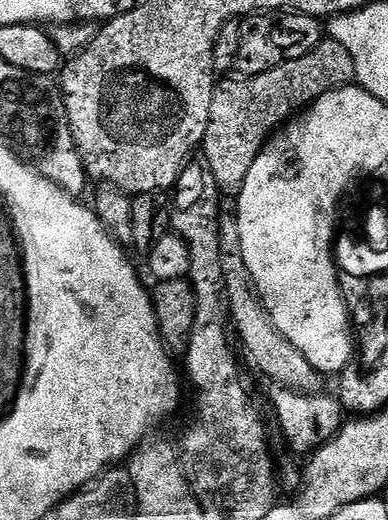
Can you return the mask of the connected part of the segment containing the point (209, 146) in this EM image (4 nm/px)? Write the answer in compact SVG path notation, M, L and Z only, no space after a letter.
M324 38L320 44L309 54L301 58L293 58L289 62L281 62L281 66L273 66L256 76L243 76L235 78L239 80L227 80L218 85L211 93L211 105L209 106L209 126L203 135L201 145L202 159L207 169L213 174L213 178L219 184L220 189L238 190L243 187L245 178L249 174L249 166L257 158L264 144L276 130L284 127L296 114L310 108L317 98L329 94L338 88L345 88L356 83L353 58L341 42Z

